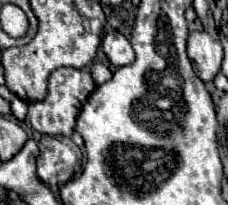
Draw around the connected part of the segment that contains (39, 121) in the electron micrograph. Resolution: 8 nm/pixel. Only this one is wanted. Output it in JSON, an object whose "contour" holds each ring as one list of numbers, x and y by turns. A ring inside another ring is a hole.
{"contour":[[61,67,51,73,49,77,49,93,43,101,29,103,27,119,31,127,43,135,65,135,71,137,75,131,75,119,79,115,81,105,87,101,87,97,95,91,95,83,91,79,91,73,87,69,73,69,73,67]]}

